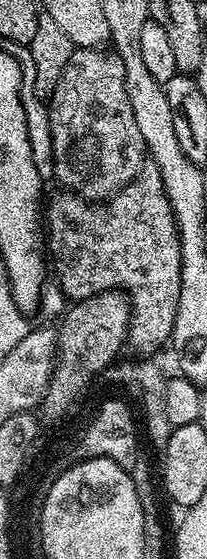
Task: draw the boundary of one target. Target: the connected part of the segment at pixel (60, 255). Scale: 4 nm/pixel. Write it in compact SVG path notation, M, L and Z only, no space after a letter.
M149 161L127 186L104 201L90 201L62 190L53 200L48 200L43 223L47 228L47 251L51 256L51 271L57 274L57 283L69 301L95 297L104 291L124 291L129 297L128 346L134 347L141 357L153 357L161 346L173 338L175 313L179 309L181 288L181 250L177 222L171 201L165 192L163 177L157 164Z

